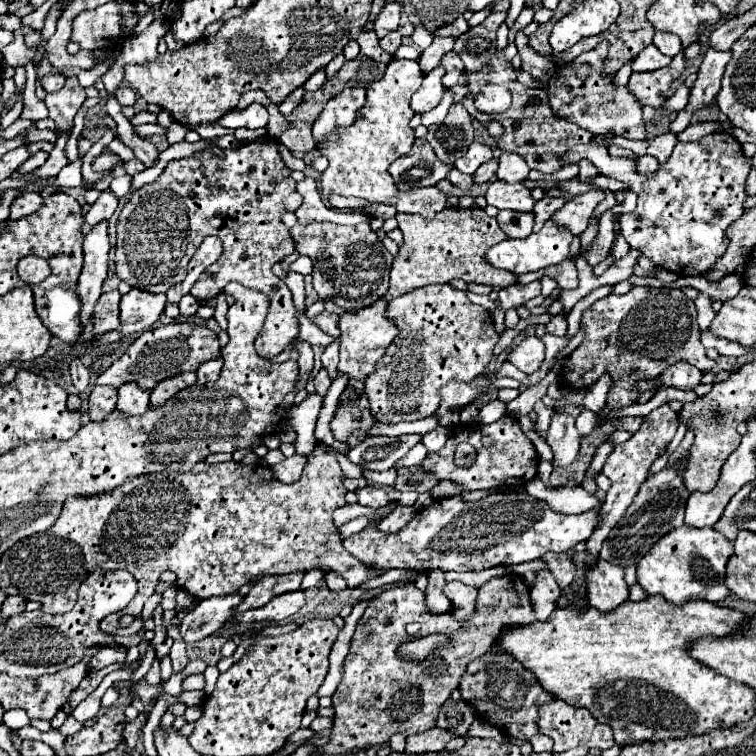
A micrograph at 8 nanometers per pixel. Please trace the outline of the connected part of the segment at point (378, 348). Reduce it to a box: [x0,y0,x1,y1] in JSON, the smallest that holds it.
[339,297,397,377]

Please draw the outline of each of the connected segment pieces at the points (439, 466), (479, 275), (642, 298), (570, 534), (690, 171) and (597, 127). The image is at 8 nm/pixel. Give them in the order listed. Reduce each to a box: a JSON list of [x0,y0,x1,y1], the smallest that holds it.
[[423,415,539,489],[389,207,517,297],[561,285,717,415],[343,491,601,571],[565,131,749,275],[547,41,645,139]]

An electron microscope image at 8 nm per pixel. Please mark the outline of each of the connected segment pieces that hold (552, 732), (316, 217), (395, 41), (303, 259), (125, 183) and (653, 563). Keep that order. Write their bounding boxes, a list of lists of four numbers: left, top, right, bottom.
[[537,699,613,753],[297,177,371,225],[381,31,401,53],[289,255,313,275],[109,175,131,199],[637,525,733,605]]

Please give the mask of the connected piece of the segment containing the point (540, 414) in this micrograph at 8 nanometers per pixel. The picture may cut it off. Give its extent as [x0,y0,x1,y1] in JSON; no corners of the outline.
[535,401,553,439]

